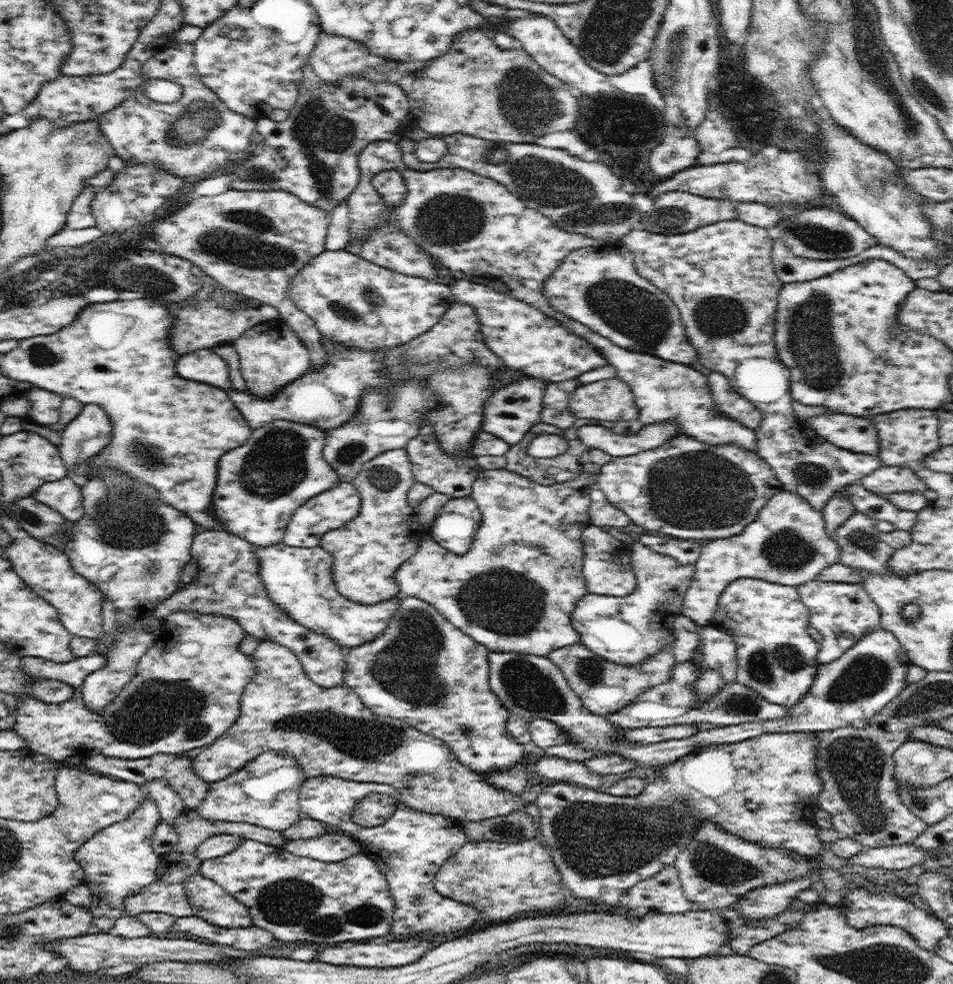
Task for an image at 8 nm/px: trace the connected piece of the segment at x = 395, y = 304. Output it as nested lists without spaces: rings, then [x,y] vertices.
[[[344,249],[325,250],[315,256],[292,277],[287,291],[288,298],[292,299],[298,310],[302,310],[304,315],[314,320],[322,336],[326,336],[336,344],[342,342],[347,348],[357,346],[364,350],[397,347],[410,342],[434,327],[443,318],[451,304],[457,301],[450,286],[418,276],[406,276],[393,272]]]

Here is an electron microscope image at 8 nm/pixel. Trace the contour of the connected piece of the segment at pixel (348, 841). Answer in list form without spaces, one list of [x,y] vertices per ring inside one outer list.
[[[324,833],[308,840],[286,839],[282,847],[294,856],[307,856],[322,862],[340,862],[362,852],[352,837],[342,833]]]

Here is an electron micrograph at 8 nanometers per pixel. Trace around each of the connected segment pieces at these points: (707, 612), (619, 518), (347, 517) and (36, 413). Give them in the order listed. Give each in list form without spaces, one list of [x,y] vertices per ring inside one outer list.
[[[783,492],[780,497],[770,499],[758,517],[744,531],[728,539],[715,539],[702,543],[700,557],[695,562],[696,573],[692,585],[684,595],[682,615],[692,617],[701,627],[712,623],[716,616],[720,595],[728,584],[738,579],[759,579],[784,586],[798,587],[814,581],[829,566],[840,562],[840,548],[834,538],[826,534],[822,512],[814,510],[799,494]]]
[[[597,485],[589,493],[591,496],[591,505],[589,506],[590,525],[602,528],[620,528],[631,522],[622,510],[608,502],[606,495]]]
[[[340,482],[334,488],[309,498],[292,514],[283,537],[283,543],[290,547],[315,548],[320,539],[330,530],[336,530],[356,518],[360,511],[361,501],[353,483]]]
[[[28,386],[25,398],[30,400],[26,417],[42,425],[59,422],[62,395],[36,386]]]

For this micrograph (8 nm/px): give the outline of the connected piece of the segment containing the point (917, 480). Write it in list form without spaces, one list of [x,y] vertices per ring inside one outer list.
[[[882,465],[872,474],[861,478],[858,482],[866,490],[876,494],[892,492],[919,492],[922,494],[929,486],[911,468],[903,466]]]

